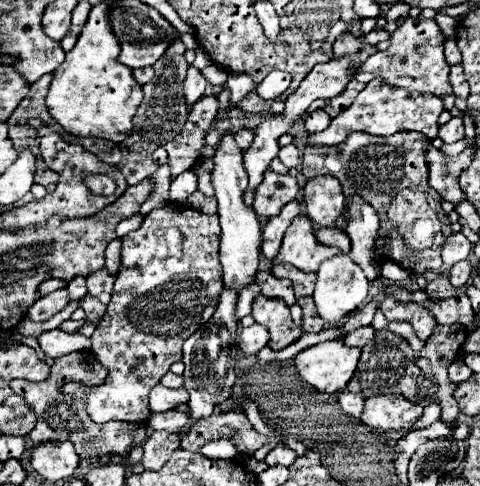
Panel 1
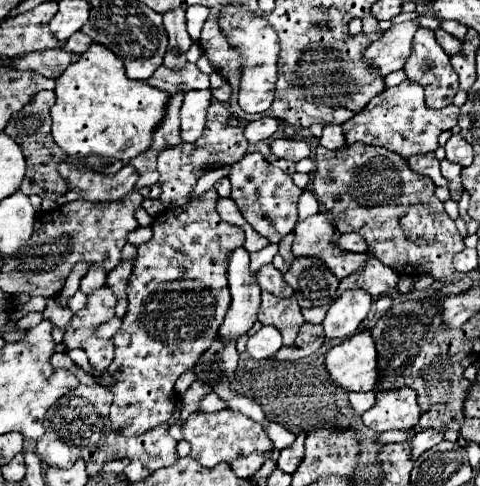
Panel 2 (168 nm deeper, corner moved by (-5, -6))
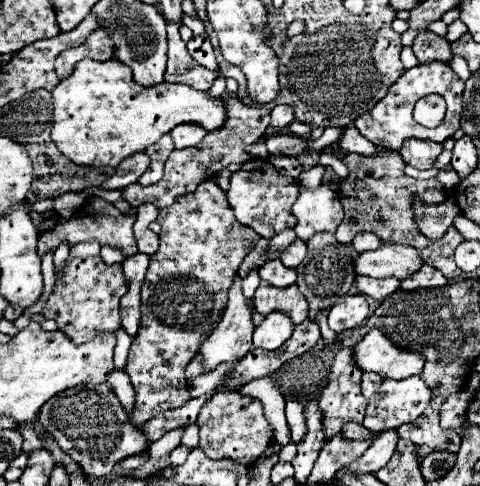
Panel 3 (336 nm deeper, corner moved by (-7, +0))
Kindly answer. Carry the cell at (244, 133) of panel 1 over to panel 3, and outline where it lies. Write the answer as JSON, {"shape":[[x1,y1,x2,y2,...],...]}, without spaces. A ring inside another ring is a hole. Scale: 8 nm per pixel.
{"shape":[[277,105,273,111,271,111,271,127,285,127,285,125,291,125,295,121,295,113,293,113,293,107,291,105]]}

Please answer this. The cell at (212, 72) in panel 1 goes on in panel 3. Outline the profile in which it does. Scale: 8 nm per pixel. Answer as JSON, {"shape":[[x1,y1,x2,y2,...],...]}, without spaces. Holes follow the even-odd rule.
{"shape":[[167,21,167,41,169,41,169,61,167,61,165,81,185,83,193,89,207,91,215,81,215,73,201,67,187,53,187,47,179,37,179,25,175,25,173,21]]}

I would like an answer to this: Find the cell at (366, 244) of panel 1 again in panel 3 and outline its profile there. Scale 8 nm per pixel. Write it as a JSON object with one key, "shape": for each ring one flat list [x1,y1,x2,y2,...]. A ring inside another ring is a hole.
{"shape":[[359,275,355,279,353,287,357,287,359,293,365,293,365,295,379,301,379,299,385,299,399,289,399,279,373,279,373,277]]}

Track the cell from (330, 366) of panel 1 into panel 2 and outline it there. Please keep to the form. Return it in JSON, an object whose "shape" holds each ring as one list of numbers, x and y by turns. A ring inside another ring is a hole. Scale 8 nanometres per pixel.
{"shape":[[369,331,331,347,325,355,325,369,331,381,345,391,373,391,377,385,377,351]]}

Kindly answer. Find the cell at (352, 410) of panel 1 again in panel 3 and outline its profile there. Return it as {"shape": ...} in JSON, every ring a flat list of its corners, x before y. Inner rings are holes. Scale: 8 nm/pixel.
{"shape":[[363,373,363,377,361,377,361,389,363,389,363,395,369,399,373,393,377,393,381,381,383,381,383,379,377,377,375,373]]}

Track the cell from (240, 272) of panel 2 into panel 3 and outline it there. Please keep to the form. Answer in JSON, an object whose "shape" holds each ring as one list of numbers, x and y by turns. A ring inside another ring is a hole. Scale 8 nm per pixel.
{"shape":[[235,277,233,287,229,289,229,303,227,303,227,307,221,315,221,321,215,327,215,331,207,337,207,341,203,341,203,345,199,349,199,353,203,357,203,373,215,371,221,363,229,363,229,361,245,357,253,347,253,343,251,343,253,329,255,327,253,327,253,321,251,321,251,309,247,305,247,299,241,293,241,279]]}

